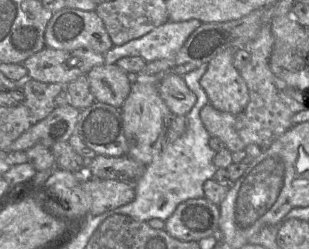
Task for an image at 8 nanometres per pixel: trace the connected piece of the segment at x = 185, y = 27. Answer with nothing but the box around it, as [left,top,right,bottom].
[104,19,201,64]

